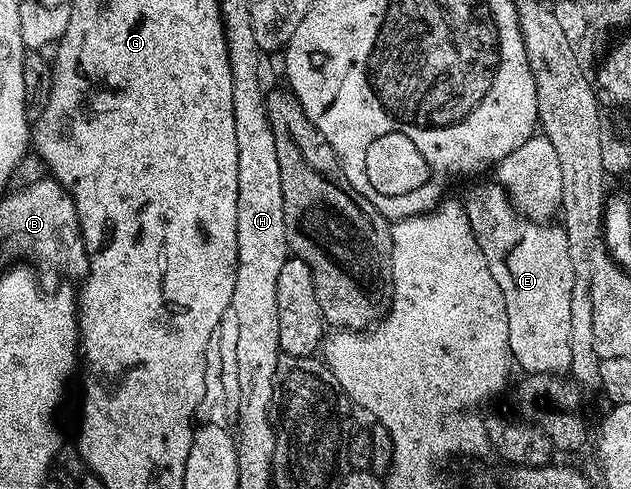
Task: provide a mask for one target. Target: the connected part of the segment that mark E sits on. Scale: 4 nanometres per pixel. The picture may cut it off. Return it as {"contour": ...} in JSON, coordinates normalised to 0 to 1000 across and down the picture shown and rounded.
{"contour":[[[796,380],[772,382],[753,409],[743,415],[743,438],[746,444],[746,468],[762,491],[765,524],[775,542],[775,558],[781,558],[781,575],[794,583],[794,607],[800,607],[800,640],[807,648],[807,714],[810,716],[811,736],[823,742],[830,753],[830,761],[843,767],[892,767],[905,757],[905,699],[902,697],[902,679],[905,658],[908,658],[908,640],[902,634],[902,624],[908,616],[908,583],[911,581],[911,560],[908,558],[908,534],[902,526],[902,493],[895,485],[891,462],[875,458],[867,452],[849,452],[824,436],[816,417],[810,413],[810,401],[803,397]]]}

